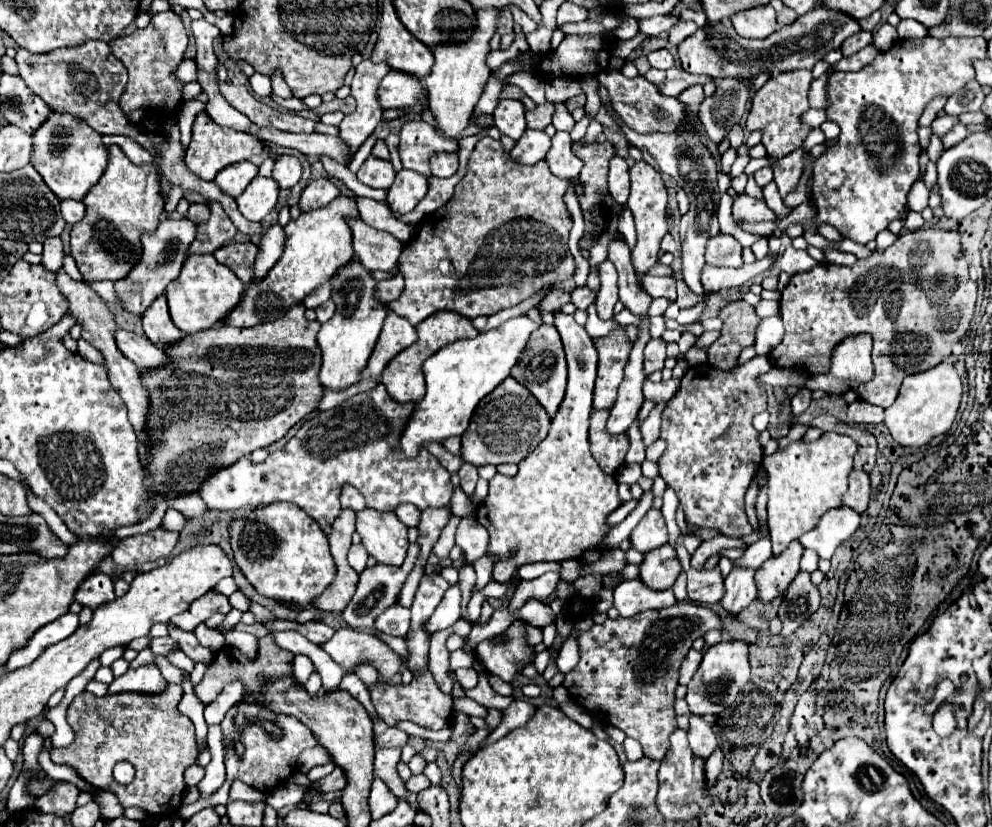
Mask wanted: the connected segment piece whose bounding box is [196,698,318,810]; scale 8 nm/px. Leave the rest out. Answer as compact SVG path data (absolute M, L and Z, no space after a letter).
M242 698L232 710L234 712L228 712L226 718L222 720L226 748L226 782L210 798L198 800L196 802L198 810L216 804L226 804L232 780L242 780L260 792L270 792L272 788L284 784L294 770L298 770L296 766L298 754L318 744L310 728L304 726L300 720L296 720L294 716L274 714L268 708L260 708L250 698Z

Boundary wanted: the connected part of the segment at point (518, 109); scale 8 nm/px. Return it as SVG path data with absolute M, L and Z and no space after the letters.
M500 100L492 116L494 126L500 130L500 134L510 136L512 140L518 140L526 130L524 106L520 100Z

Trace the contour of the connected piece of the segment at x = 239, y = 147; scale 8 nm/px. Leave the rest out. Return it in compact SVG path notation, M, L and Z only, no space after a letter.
M198 114L196 120L194 120L194 128L192 128L192 142L188 146L188 152L186 152L186 164L188 168L202 180L214 180L216 174L230 166L230 164L236 164L240 160L250 160L250 156L254 154L260 154L264 150L264 144L246 134L246 132L238 132L238 130L226 130L222 126L216 126L214 122L210 122L210 116L208 114Z

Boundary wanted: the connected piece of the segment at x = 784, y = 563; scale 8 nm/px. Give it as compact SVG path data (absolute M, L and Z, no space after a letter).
M794 540L786 552L780 556L774 556L762 564L762 568L756 572L756 588L758 588L758 598L762 602L772 602L784 590L788 584L794 580L794 576L800 570L800 558L802 558L804 548L800 546L798 540Z

